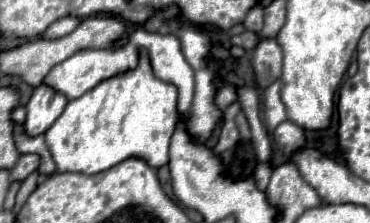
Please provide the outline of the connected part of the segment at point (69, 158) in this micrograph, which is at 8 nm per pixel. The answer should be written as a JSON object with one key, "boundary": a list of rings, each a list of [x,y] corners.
{"boundary":[[[140,53],[140,63],[134,71],[126,71],[122,75],[116,75],[112,79],[102,81],[88,93],[84,93],[78,99],[68,101],[64,113],[56,119],[56,123],[46,131],[46,145],[52,153],[52,159],[60,173],[86,173],[94,175],[100,171],[106,171],[114,167],[116,163],[128,159],[128,157],[140,157],[148,161],[154,169],[168,163],[168,145],[174,131],[174,125],[178,121],[176,111],[176,87],[170,83],[162,83],[154,77],[152,67],[148,63],[148,55]]]}

